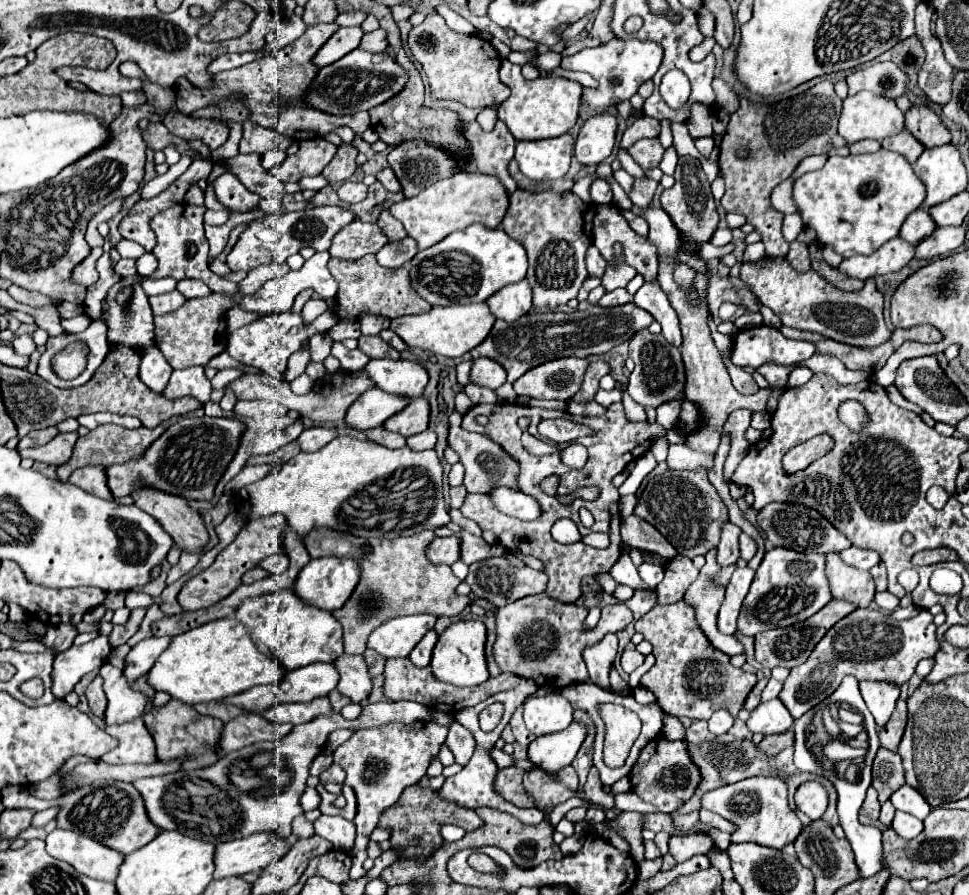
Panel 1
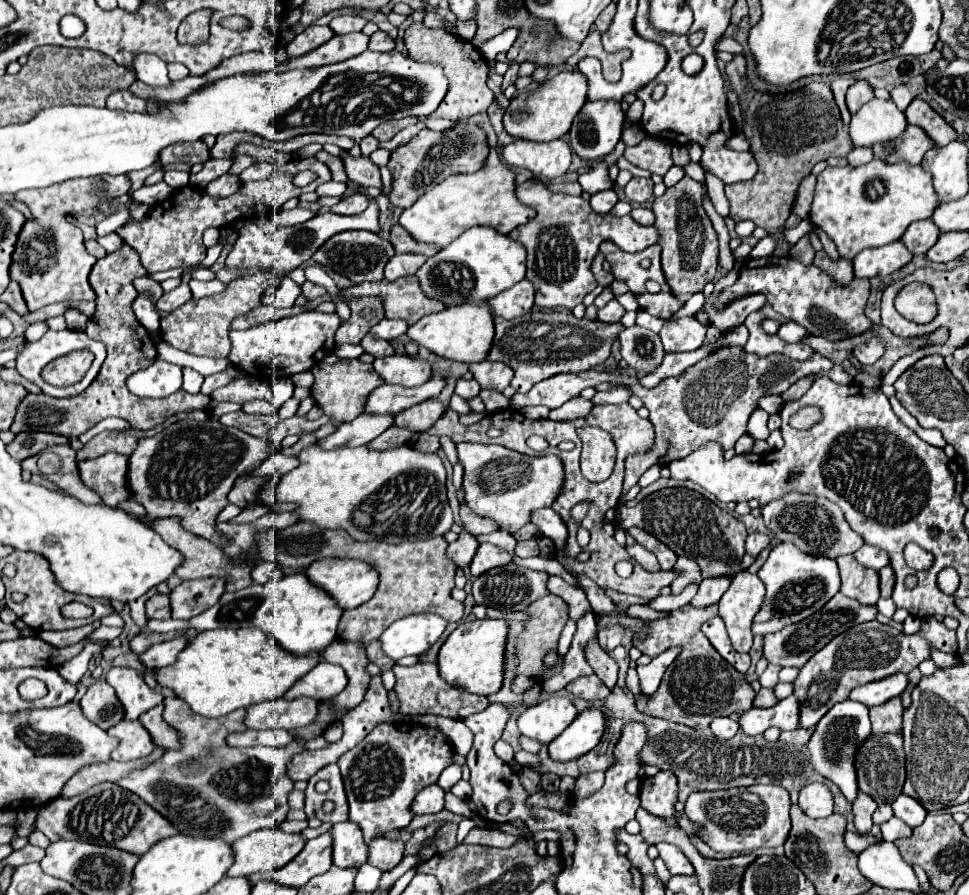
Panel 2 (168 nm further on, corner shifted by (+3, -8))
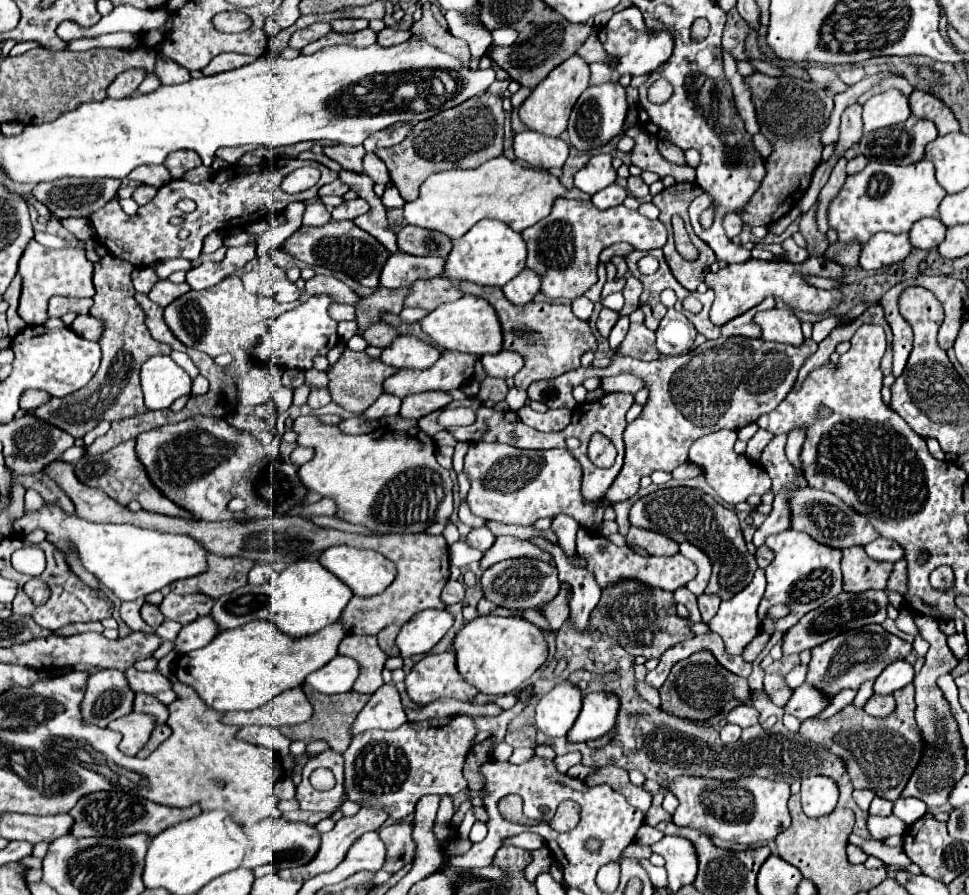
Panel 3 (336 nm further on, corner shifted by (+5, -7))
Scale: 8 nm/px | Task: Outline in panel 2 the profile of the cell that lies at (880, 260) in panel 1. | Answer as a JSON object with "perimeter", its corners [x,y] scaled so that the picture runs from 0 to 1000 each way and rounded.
{"perimeter":[[[925,268],[925,273],[914,273],[912,277],[898,277],[888,282],[881,293],[881,308],[883,311],[902,311],[902,308],[916,308],[941,291],[941,282]]]}

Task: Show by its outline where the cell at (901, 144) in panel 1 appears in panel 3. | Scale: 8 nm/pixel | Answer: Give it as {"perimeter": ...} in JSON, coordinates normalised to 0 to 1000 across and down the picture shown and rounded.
{"perimeter":[[[939,131],[933,137],[892,149],[885,164],[896,180],[939,184],[954,175],[954,166],[968,153],[966,140],[958,133]]]}

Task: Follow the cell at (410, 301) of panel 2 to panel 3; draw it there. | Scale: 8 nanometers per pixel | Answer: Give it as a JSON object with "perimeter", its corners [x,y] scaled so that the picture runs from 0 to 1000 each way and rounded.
{"perimeter":[[[458,309],[438,312],[425,318],[425,327],[423,327],[423,334],[419,334],[419,343],[436,343],[436,345],[448,347],[452,341],[471,336],[477,330],[479,327],[473,321],[469,321],[464,312],[458,312]]]}

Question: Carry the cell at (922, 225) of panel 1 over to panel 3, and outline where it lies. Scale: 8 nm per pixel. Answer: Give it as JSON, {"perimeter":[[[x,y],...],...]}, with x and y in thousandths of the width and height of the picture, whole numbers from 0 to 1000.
{"perimeter":[[[949,245],[939,256],[939,269],[947,278],[964,278],[974,269],[976,254],[970,245]]]}

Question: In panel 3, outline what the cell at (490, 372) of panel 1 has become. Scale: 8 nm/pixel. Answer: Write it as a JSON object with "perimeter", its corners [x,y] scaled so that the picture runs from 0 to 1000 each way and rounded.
{"perimeter":[[[516,392],[510,397],[497,397],[497,408],[506,421],[524,423],[537,415],[537,410],[541,408],[541,401],[530,392]]]}

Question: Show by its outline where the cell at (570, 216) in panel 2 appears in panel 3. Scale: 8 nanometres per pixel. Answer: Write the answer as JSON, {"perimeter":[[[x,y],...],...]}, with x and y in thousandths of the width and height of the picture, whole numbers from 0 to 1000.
{"perimeter":[[[576,222],[570,231],[568,242],[539,258],[539,265],[545,274],[543,298],[557,307],[559,327],[566,334],[592,336],[594,332],[601,332],[617,314],[617,285],[625,276],[646,269],[660,280],[679,278],[687,274],[687,254],[679,245],[667,245],[658,236],[646,234],[644,229],[619,236],[611,229],[611,225]]]}

